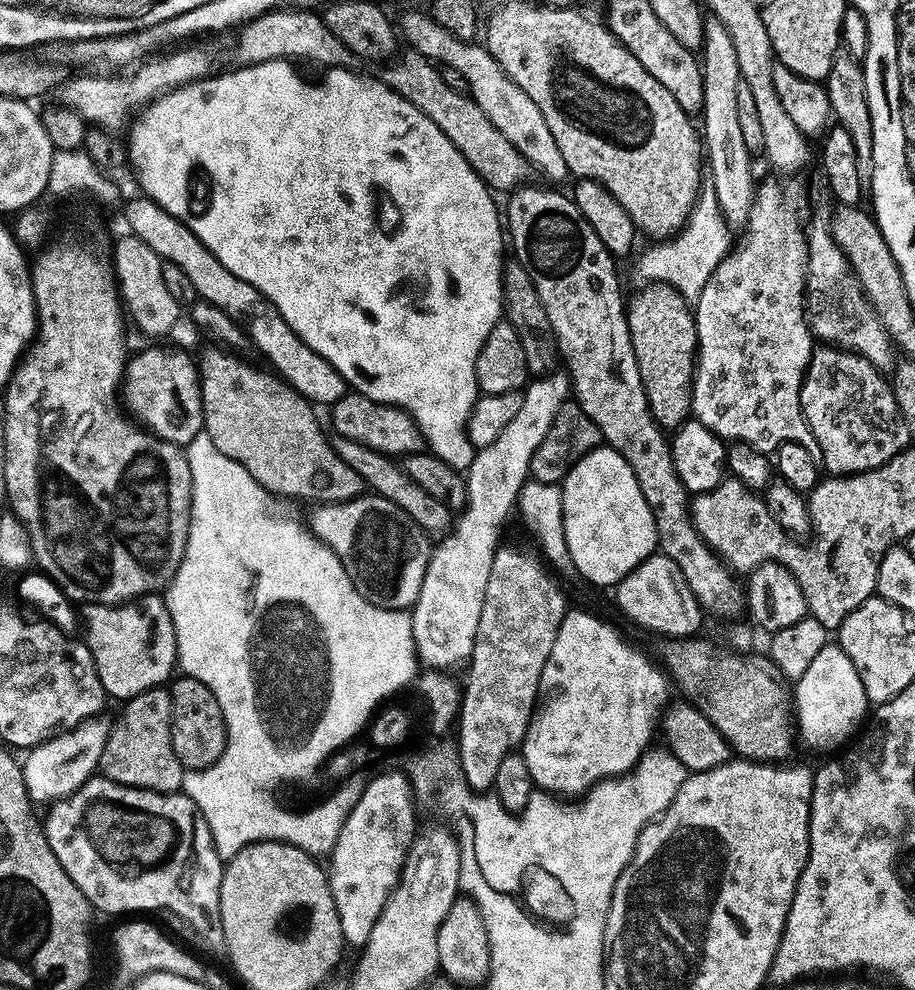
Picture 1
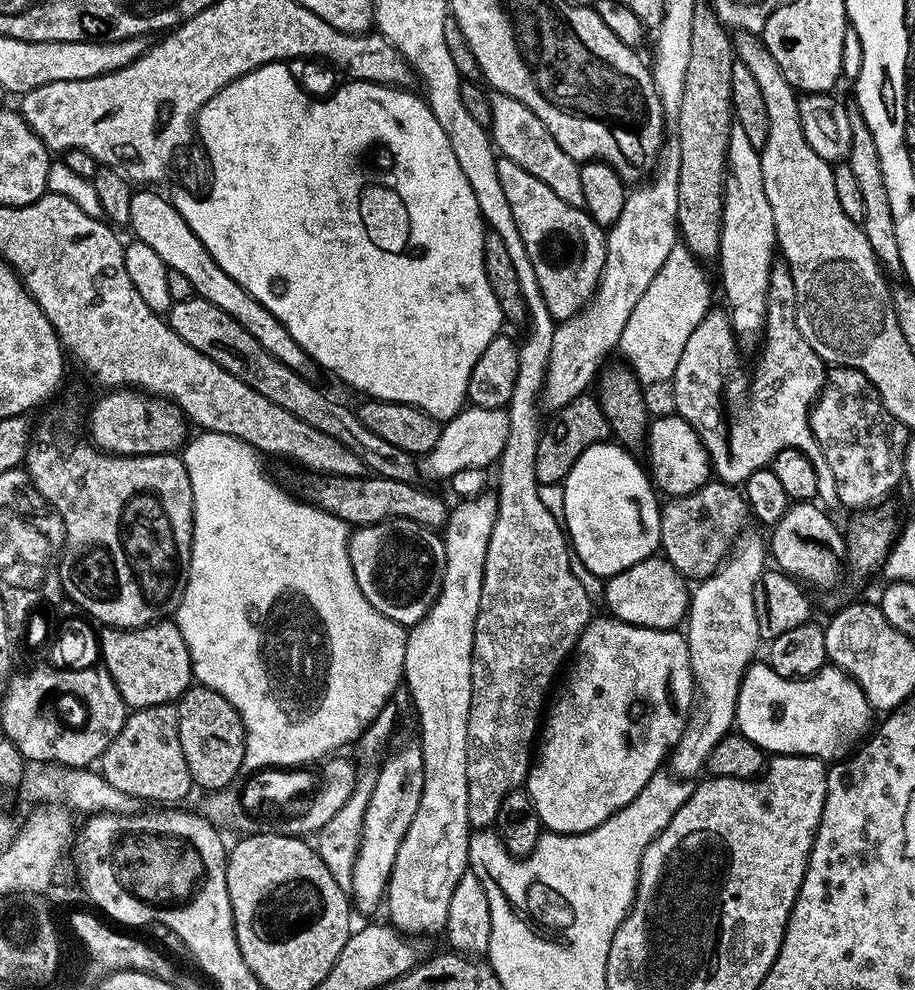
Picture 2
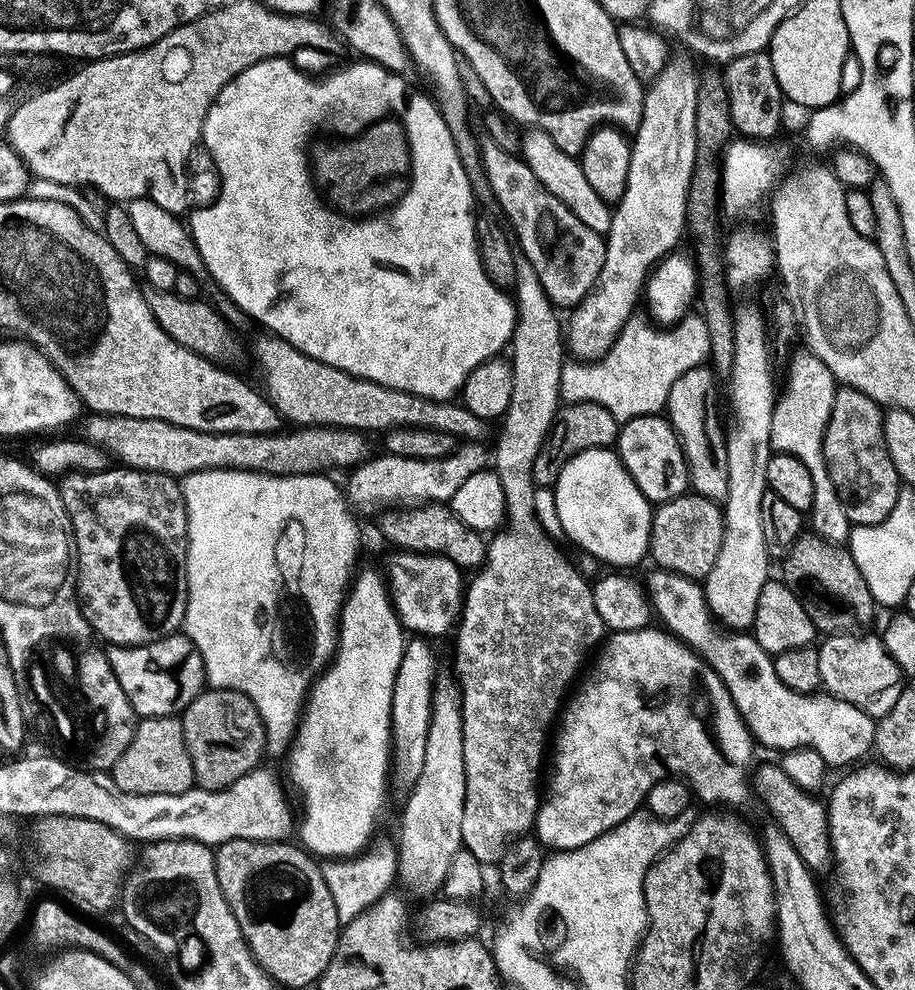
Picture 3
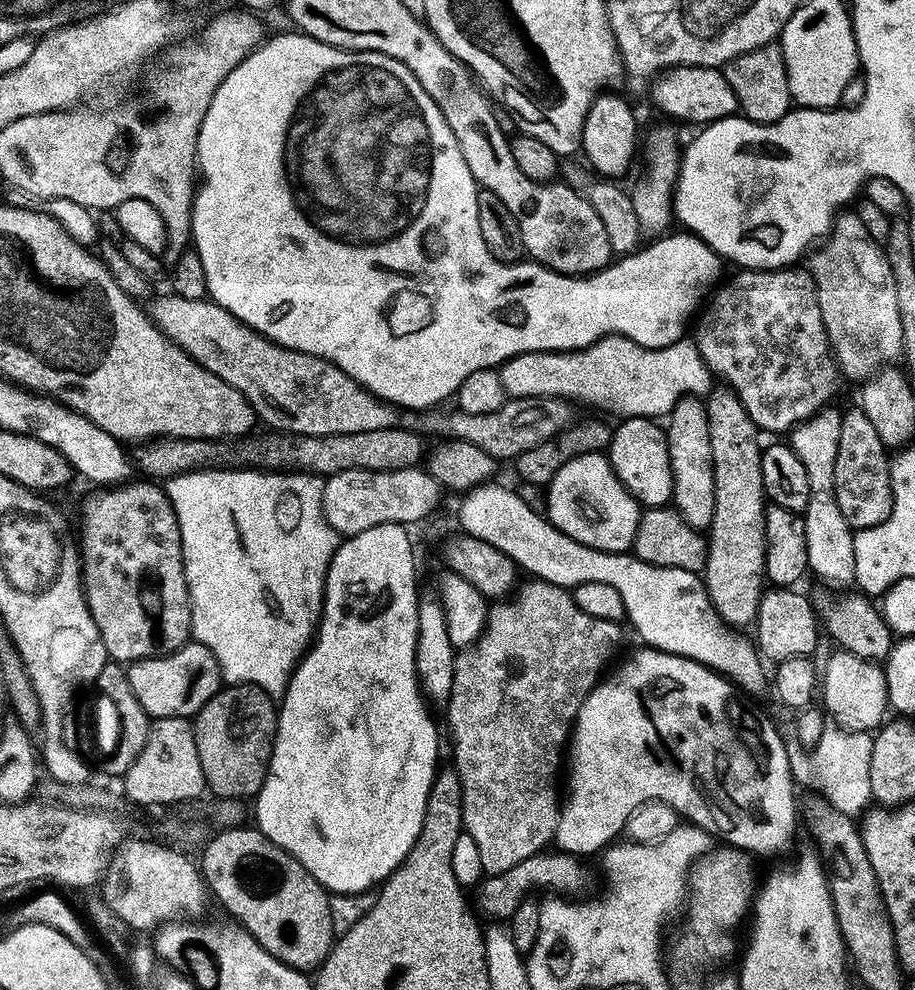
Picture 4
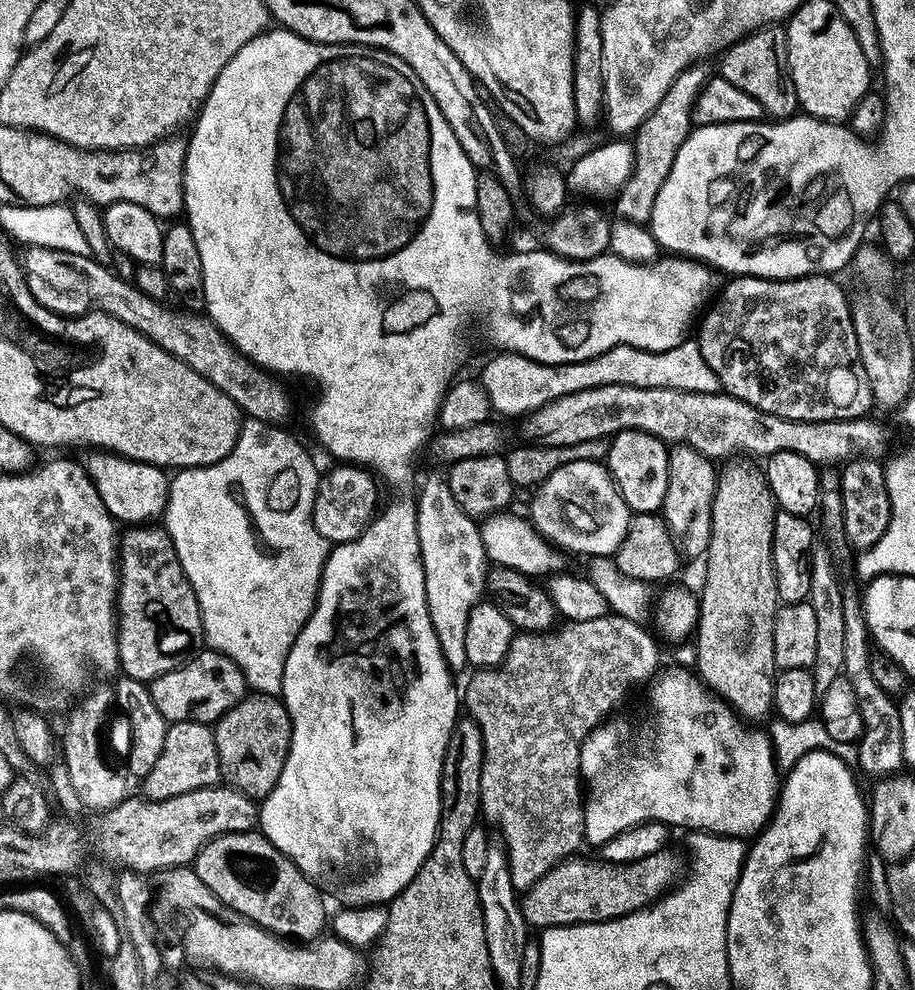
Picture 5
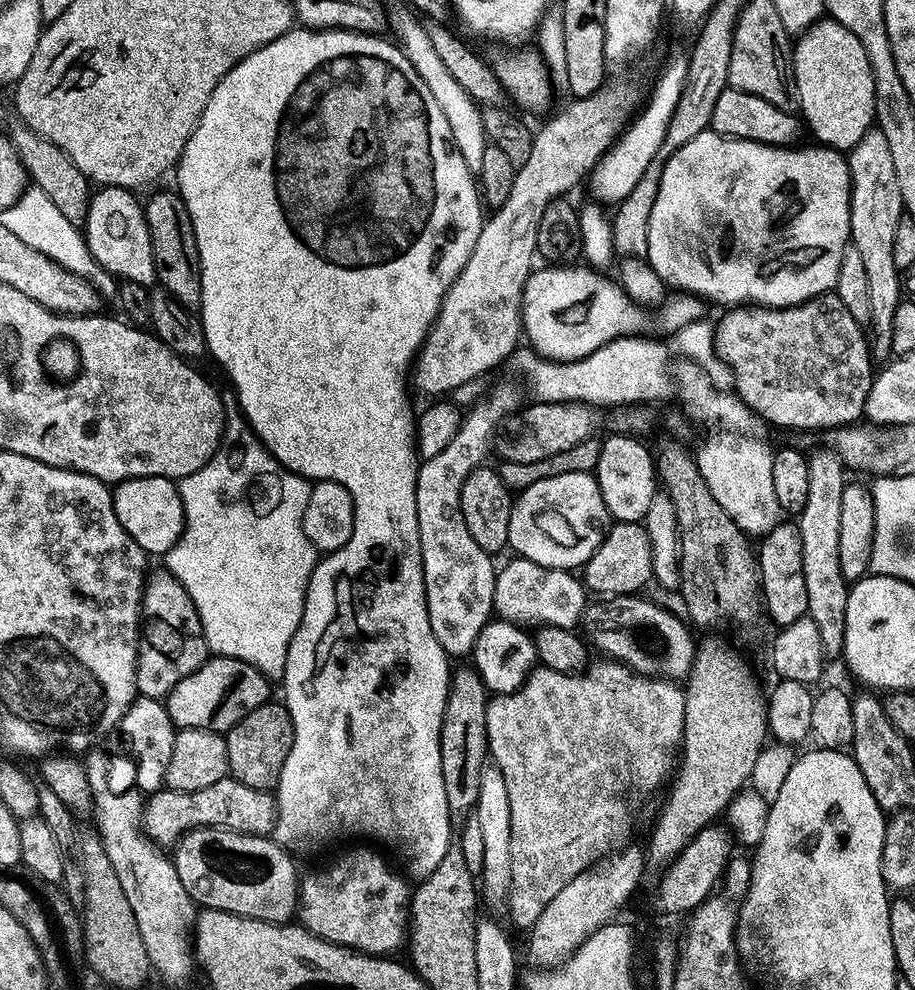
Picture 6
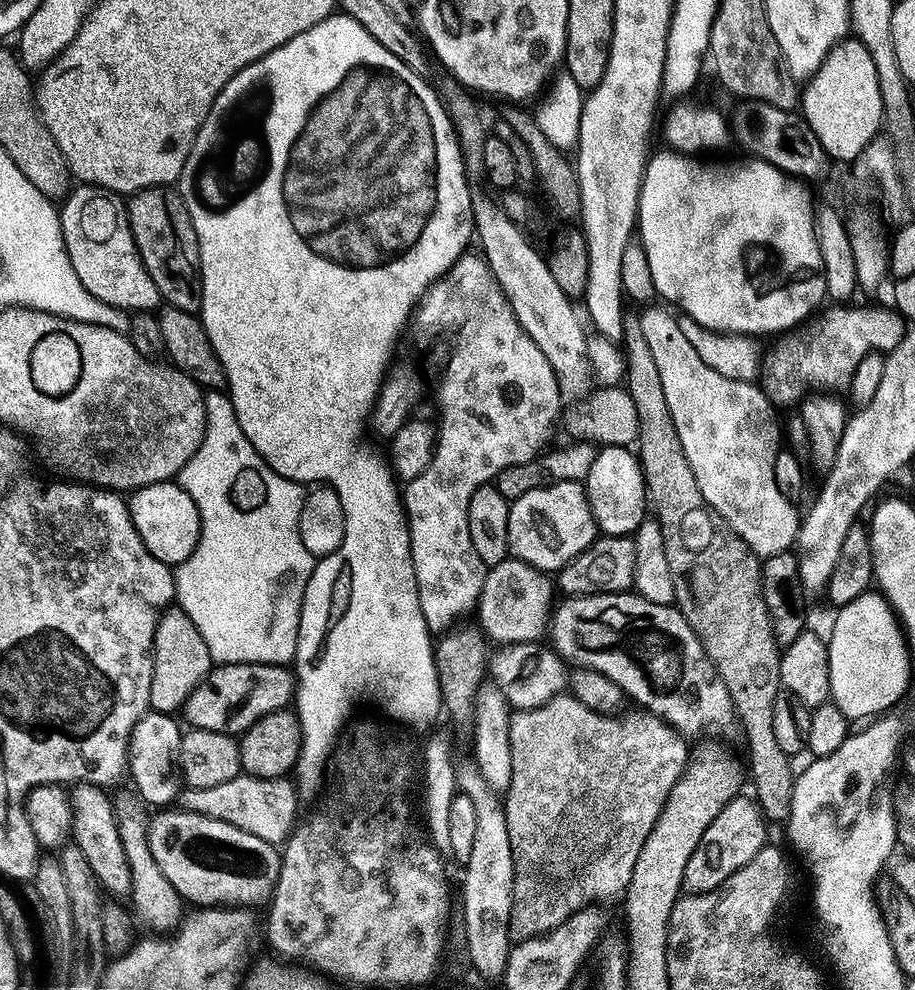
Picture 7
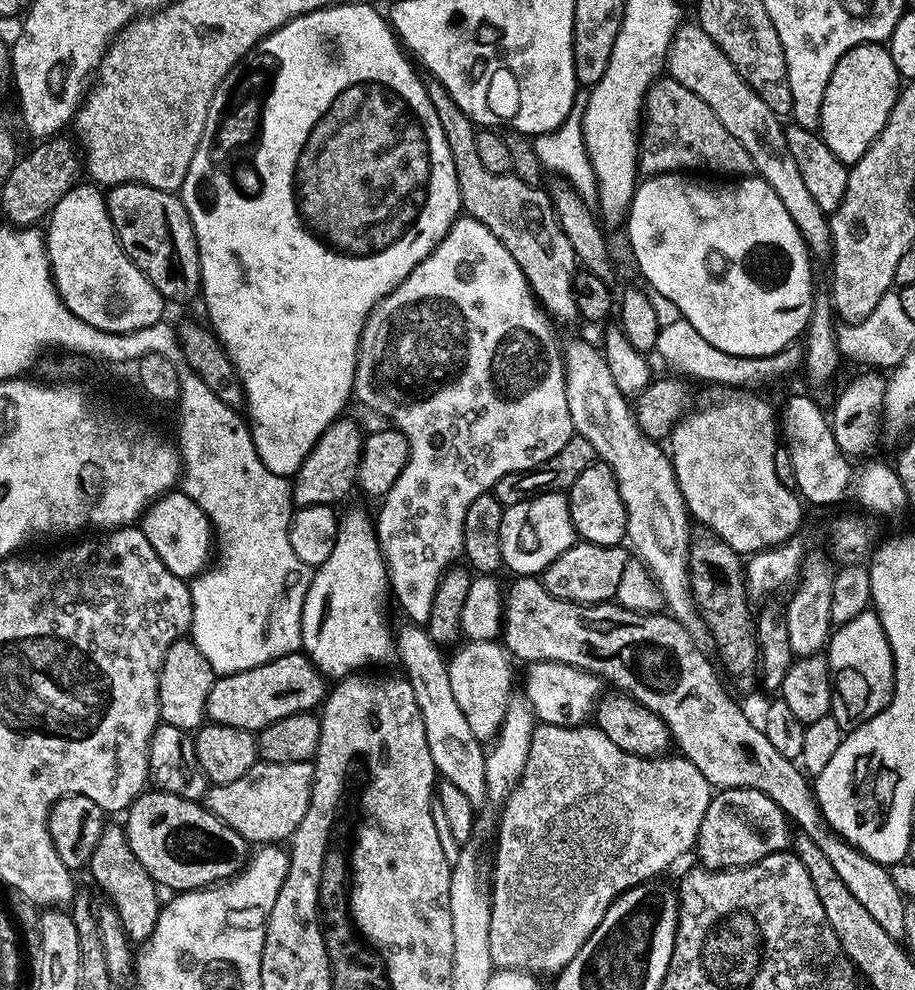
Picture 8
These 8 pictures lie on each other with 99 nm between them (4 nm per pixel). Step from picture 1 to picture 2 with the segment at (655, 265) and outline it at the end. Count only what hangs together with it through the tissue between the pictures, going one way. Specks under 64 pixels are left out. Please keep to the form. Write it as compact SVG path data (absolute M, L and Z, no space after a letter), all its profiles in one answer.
M676 243L666 262L662 262L662 270L654 274L654 282L646 286L646 294L638 298L638 306L634 306L634 311L630 313L630 322L626 322L622 330L618 352L628 359L625 360L627 367L636 373L641 385L671 381L690 334L698 330L698 324L713 307L712 284L703 266L683 243Z

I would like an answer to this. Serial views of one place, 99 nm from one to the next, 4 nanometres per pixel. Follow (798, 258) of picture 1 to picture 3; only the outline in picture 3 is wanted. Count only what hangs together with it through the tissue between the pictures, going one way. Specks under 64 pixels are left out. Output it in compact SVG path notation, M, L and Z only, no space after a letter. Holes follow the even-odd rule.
M807 350L794 353L792 361L788 364L788 381L784 384L784 393L781 391L775 401L770 438L772 439L772 447L776 452L785 452L798 458L798 462L802 462L802 466L806 466L806 470L810 470L810 478L814 478L814 486L816 487L815 535L822 537L823 540L830 540L834 544L843 545L847 541L850 525L846 518L846 510L834 490L834 482L830 482L830 470L826 470L826 458L824 457L824 431L830 422L830 412L834 406L837 387L837 378L826 366L826 362L822 362L813 352ZM711 367L686 370L686 374L682 374L674 386L670 386L666 419L676 431L688 460L691 491L708 500L724 502L727 498L727 446L726 432L720 429L720 412L716 409L716 383L718 380Z

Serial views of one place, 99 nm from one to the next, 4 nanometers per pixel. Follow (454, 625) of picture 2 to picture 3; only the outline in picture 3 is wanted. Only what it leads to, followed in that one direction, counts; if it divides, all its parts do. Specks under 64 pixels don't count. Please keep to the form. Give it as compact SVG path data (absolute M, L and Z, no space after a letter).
M437 683L432 693L432 718L430 734L426 738L426 759L422 762L422 774L418 782L410 785L408 801L400 816L399 879L405 880L420 896L431 897L444 887L450 862L462 851L462 814L466 802L466 762L462 758L462 714L460 713L460 689L455 683Z

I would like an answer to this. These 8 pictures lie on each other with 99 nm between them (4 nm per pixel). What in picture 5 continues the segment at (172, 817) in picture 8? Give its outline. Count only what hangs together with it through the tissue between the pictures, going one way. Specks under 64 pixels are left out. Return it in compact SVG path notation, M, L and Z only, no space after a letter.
M259 831L214 837L196 856L194 867L198 878L202 878L204 885L230 906L230 910L242 914L277 938L307 942L325 931L325 897L319 887L306 879L302 870Z

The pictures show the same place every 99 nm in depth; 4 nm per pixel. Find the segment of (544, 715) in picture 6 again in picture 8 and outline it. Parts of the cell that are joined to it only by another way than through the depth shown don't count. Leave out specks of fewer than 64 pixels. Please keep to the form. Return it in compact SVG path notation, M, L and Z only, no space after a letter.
M543 724L533 730L529 754L525 768L516 787L511 790L502 804L504 813L500 816L500 837L496 840L496 869L490 880L490 958L497 969L513 968L519 972L552 972L559 974L572 961L574 954L582 950L586 938L594 934L598 922L616 898L628 888L633 888L650 880L655 880L679 856L691 853L696 847L696 835L702 826L702 818L710 806L714 789L709 780L688 760L679 754L668 754L663 758L635 756L610 742L606 734L595 726L564 727L562 725Z

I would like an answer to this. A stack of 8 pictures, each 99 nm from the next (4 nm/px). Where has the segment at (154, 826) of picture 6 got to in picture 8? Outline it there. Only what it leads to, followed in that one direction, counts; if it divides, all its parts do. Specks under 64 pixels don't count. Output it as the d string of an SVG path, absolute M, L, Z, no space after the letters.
M269 760L257 762L254 766L250 766L246 774L242 774L242 778L237 778L234 782L211 785L205 791L202 803L223 824L230 826L230 830L234 830L243 840L248 841L249 845L276 846L281 842L291 841L296 835L298 824L306 815L312 793L312 767L313 765L307 760L281 764L275 764Z

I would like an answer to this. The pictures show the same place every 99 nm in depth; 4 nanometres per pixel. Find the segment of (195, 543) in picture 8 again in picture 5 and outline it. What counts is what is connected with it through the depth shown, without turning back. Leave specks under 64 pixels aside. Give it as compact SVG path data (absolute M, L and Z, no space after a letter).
M92 450L87 454L88 476L94 482L98 498L102 498L113 520L124 526L144 526L163 517L164 508L168 505L170 483L169 473L165 469L137 460L128 460L124 456L103 450Z

